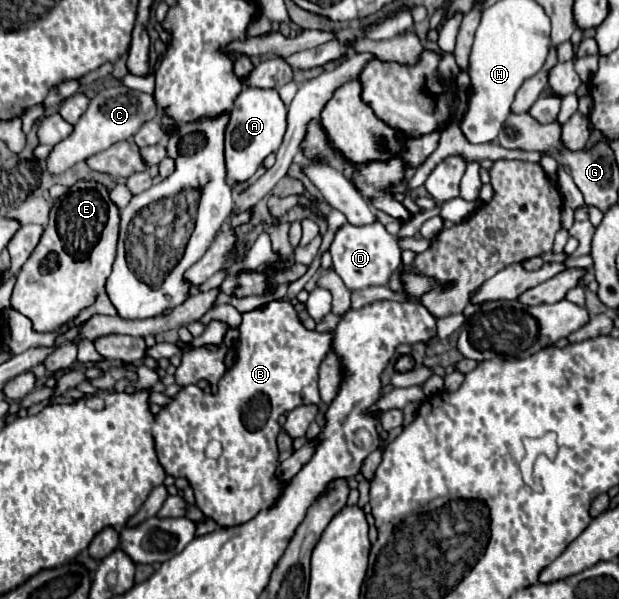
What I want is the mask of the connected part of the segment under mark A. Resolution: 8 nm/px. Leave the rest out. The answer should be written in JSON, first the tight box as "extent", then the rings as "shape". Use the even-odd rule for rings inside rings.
{"extent":[226,86,286,182],"shape":[[[246,86],[236,98],[234,108],[230,110],[230,124],[226,128],[226,182],[250,178],[262,160],[276,152],[282,144],[286,132],[286,108],[276,90],[262,90]]]}

